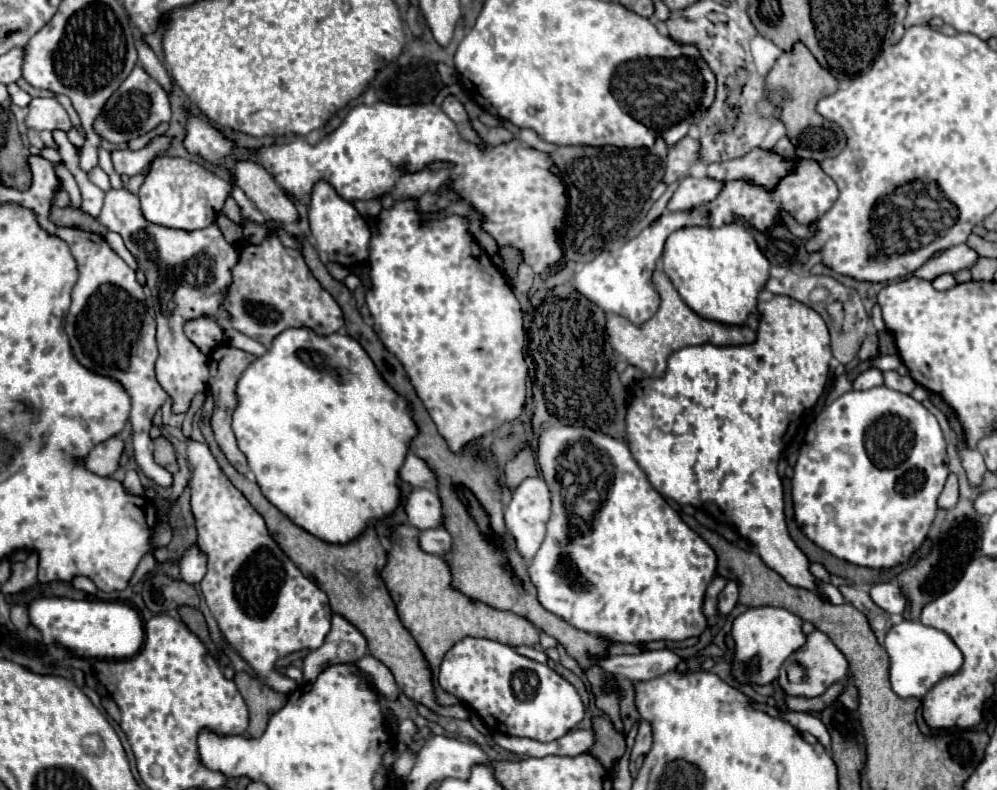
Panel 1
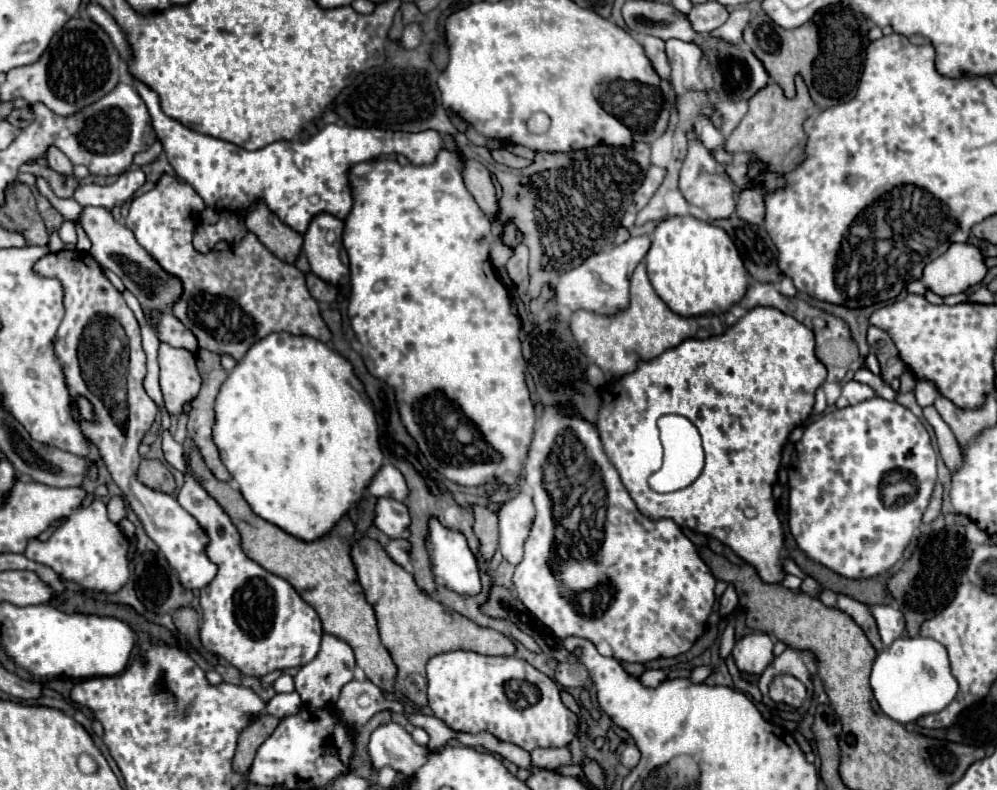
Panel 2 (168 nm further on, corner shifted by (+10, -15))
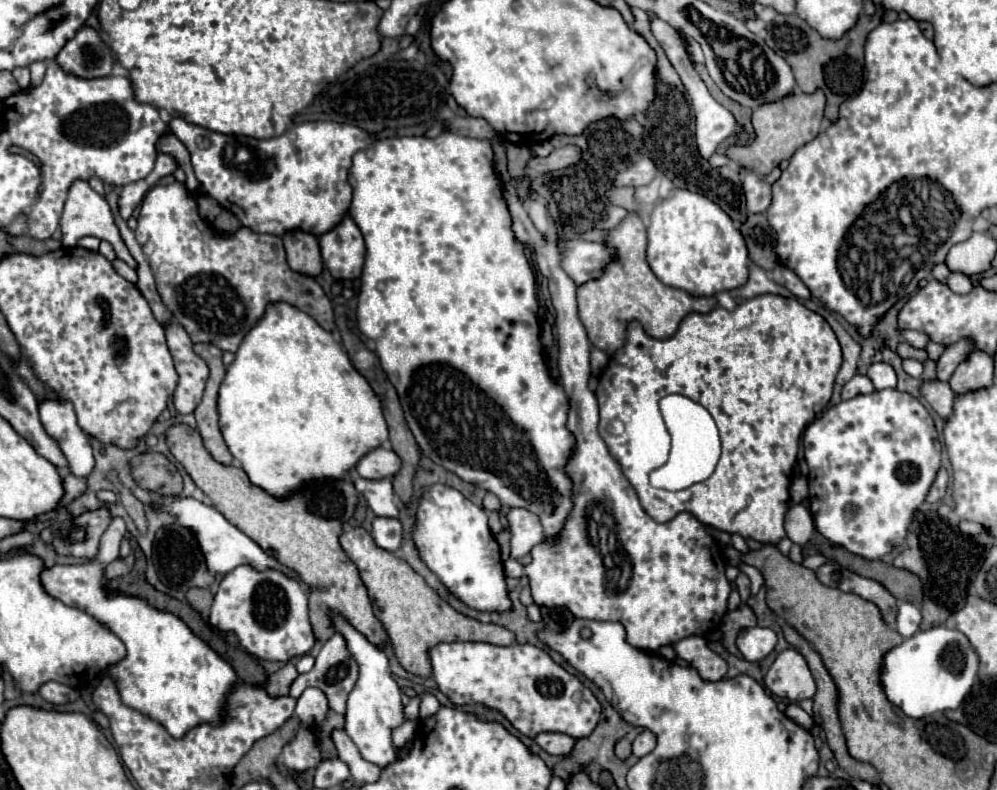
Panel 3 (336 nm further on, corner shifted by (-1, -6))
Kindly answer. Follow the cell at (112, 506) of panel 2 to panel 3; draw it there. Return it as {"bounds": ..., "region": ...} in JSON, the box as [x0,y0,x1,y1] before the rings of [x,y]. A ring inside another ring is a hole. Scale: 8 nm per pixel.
{"bounds":[41,518,239,738],"region":[[[113,518],[111,524],[107,526],[107,530],[101,536],[97,556],[93,560],[85,562],[85,564],[79,564],[79,566],[53,566],[53,568],[47,568],[41,574],[41,582],[43,582],[45,590],[51,596],[65,602],[67,606],[75,604],[79,610],[83,610],[89,616],[93,616],[95,620],[99,620],[105,628],[109,628],[115,636],[119,636],[123,640],[123,644],[127,648],[127,654],[125,654],[123,660],[119,660],[119,662],[115,662],[107,668],[107,676],[115,682],[115,686],[119,690],[119,696],[121,696],[125,706],[135,708],[141,714],[157,720],[161,726],[165,726],[165,730],[173,738],[183,738],[187,732],[191,732],[193,728],[197,728],[201,724],[221,726],[227,718],[227,712],[229,712],[227,698],[239,686],[239,678],[237,678],[233,666],[227,660],[223,660],[199,636],[195,636],[191,632],[191,628],[179,616],[153,608],[145,598],[127,596],[127,594],[121,594],[121,592],[109,592],[105,588],[105,568],[107,568],[109,560],[119,556],[119,546],[121,546],[123,538],[125,538],[125,522],[121,518]]]}

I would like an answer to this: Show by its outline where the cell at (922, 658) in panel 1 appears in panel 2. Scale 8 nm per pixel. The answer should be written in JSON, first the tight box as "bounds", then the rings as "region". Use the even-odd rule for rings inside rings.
{"bounds":[870,637,958,725],"region":[[[900,637],[880,651],[872,667],[870,685],[880,709],[902,725],[914,723],[922,715],[942,711],[958,691],[946,649],[928,637]]]}

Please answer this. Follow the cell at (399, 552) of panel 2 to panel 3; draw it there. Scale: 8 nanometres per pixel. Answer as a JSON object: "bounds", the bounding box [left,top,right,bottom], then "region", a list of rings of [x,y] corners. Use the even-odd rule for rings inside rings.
{"bounds":[371,516,401,552],"region":[[[375,516],[371,522],[371,536],[375,544],[387,552],[399,552],[401,548],[401,522],[397,518]]]}

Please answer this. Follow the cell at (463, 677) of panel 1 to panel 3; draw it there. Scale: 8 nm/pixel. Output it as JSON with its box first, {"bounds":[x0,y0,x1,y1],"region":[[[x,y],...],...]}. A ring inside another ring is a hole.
{"bounds":[429,642,601,738],"region":[[[451,642],[451,644],[437,644],[429,652],[431,666],[433,666],[433,678],[439,686],[439,690],[449,696],[453,704],[485,704],[493,710],[499,710],[505,714],[505,718],[525,736],[535,738],[539,732],[561,732],[569,734],[573,738],[585,738],[589,736],[601,716],[601,706],[593,692],[581,684],[581,680],[573,674],[569,674],[565,668],[555,664],[551,656],[531,644],[511,644],[511,646],[493,646],[485,642]]]}

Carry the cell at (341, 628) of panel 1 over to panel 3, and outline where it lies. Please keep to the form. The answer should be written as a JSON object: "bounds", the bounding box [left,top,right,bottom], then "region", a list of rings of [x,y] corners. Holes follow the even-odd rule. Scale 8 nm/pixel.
{"bounds":[291,634,359,714],"region":[[[333,634],[321,648],[321,652],[317,654],[317,662],[313,666],[311,672],[307,674],[301,674],[293,686],[291,686],[291,696],[293,698],[299,698],[303,694],[305,688],[309,686],[315,686],[319,690],[323,690],[329,698],[329,708],[337,714],[345,714],[345,702],[347,702],[347,696],[349,692],[353,690],[355,682],[357,682],[357,676],[359,676],[359,668],[357,668],[357,662],[355,658],[349,654],[347,646],[345,646],[345,638],[341,638],[341,634]]]}

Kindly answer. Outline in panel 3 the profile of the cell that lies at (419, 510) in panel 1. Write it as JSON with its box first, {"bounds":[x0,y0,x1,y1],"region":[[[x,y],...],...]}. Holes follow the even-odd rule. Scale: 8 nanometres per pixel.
{"bounds":[351,476,399,518],"region":[[[357,476],[357,478],[351,478],[351,480],[355,484],[355,490],[365,496],[369,508],[375,514],[389,516],[389,518],[399,516],[399,510],[397,510],[395,500],[393,500],[393,486],[391,486],[391,480],[389,478],[365,480],[365,478],[359,478]]]}

